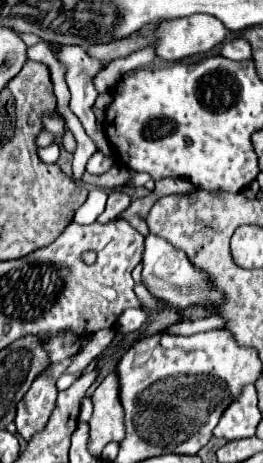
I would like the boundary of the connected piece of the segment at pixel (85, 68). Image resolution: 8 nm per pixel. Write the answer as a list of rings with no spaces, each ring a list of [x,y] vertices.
[[[54,43],[54,47],[56,47],[58,61],[66,69],[66,83],[68,83],[70,93],[72,93],[70,109],[80,119],[80,123],[84,125],[88,137],[96,143],[98,151],[102,151],[104,155],[116,159],[112,143],[108,141],[106,133],[98,129],[96,117],[90,111],[92,105],[94,105],[94,101],[96,101],[96,97],[98,97],[98,91],[92,85],[92,77],[96,75],[96,71],[100,71],[104,67],[104,63],[88,57],[84,47],[56,45],[56,43]]]

